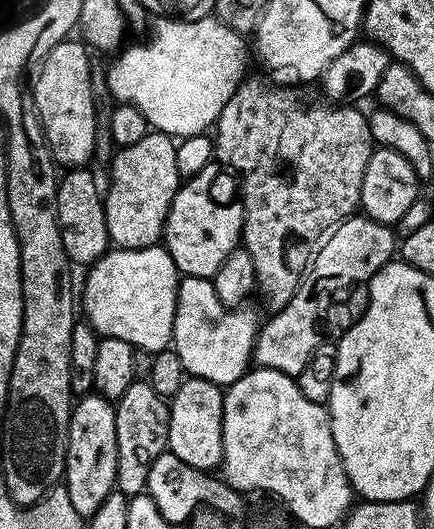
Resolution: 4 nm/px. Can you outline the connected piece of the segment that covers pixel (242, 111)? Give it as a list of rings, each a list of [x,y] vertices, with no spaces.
[[[249,76],[236,88],[230,103],[226,103],[226,107],[222,107],[222,115],[214,126],[214,157],[221,166],[227,167],[229,165],[234,172],[240,173],[241,195],[239,194],[239,196],[242,198],[244,207],[242,245],[243,248],[250,251],[250,259],[254,263],[254,271],[256,272],[259,296],[264,296],[268,300],[269,310],[275,311],[286,307],[286,303],[290,303],[290,299],[294,299],[300,282],[304,280],[304,275],[308,272],[309,265],[315,259],[316,252],[326,243],[326,239],[330,239],[332,232],[360,209],[362,175],[366,175],[366,163],[370,163],[374,142],[370,135],[367,116],[356,110],[359,108],[348,103],[325,103],[319,96],[316,98],[311,93],[311,88],[303,85],[278,85],[269,83],[267,80],[264,81]]]

